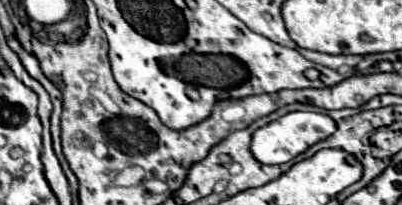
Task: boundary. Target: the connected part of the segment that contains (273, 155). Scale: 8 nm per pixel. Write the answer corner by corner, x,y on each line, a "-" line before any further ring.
290,112
262,128
258,128
252,134
252,154
258,162
262,164
284,164
290,162
292,158
296,158
298,154
306,152
310,146
314,146
316,142
328,138
330,134
336,132
336,122
328,116
328,114
320,114
320,112

